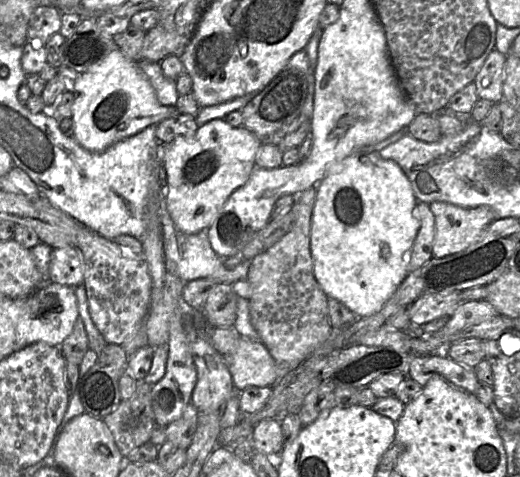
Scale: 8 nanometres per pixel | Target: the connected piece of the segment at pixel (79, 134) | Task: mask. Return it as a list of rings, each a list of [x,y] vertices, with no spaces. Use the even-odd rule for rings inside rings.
[[[117,48],[77,77],[72,105],[73,137],[85,149],[102,152],[148,126],[157,125],[177,114],[175,106],[164,106],[158,101],[138,62],[130,60]]]

